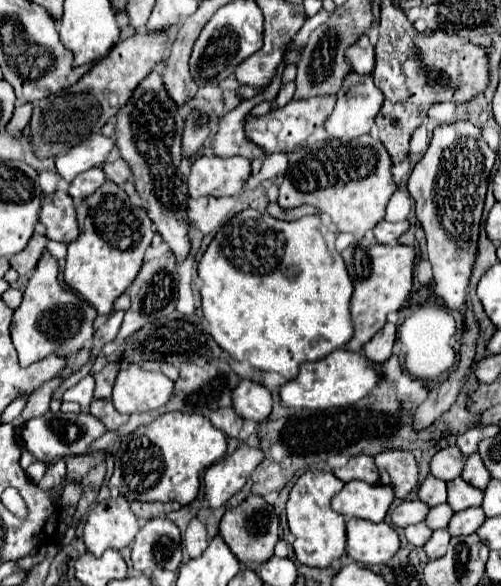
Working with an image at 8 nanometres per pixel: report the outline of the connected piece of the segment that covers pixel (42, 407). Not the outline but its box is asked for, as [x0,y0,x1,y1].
[19,379,61,423]

